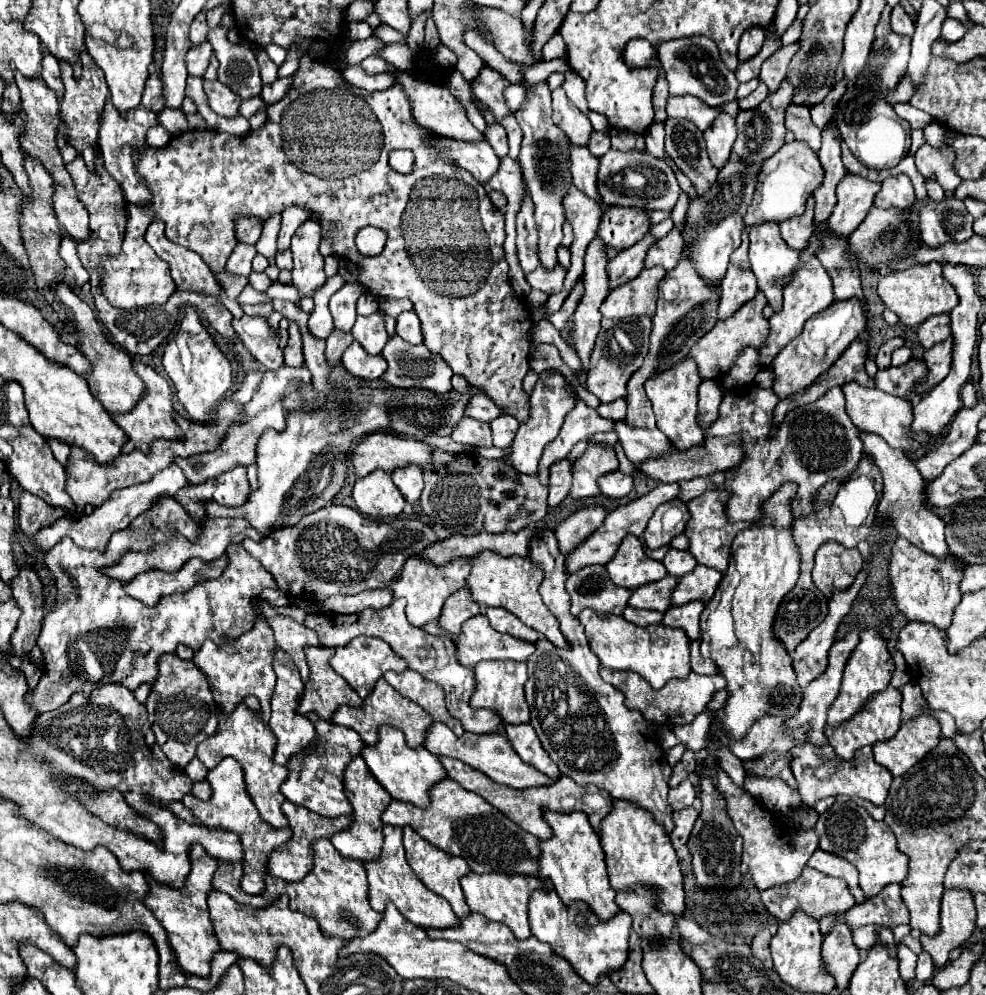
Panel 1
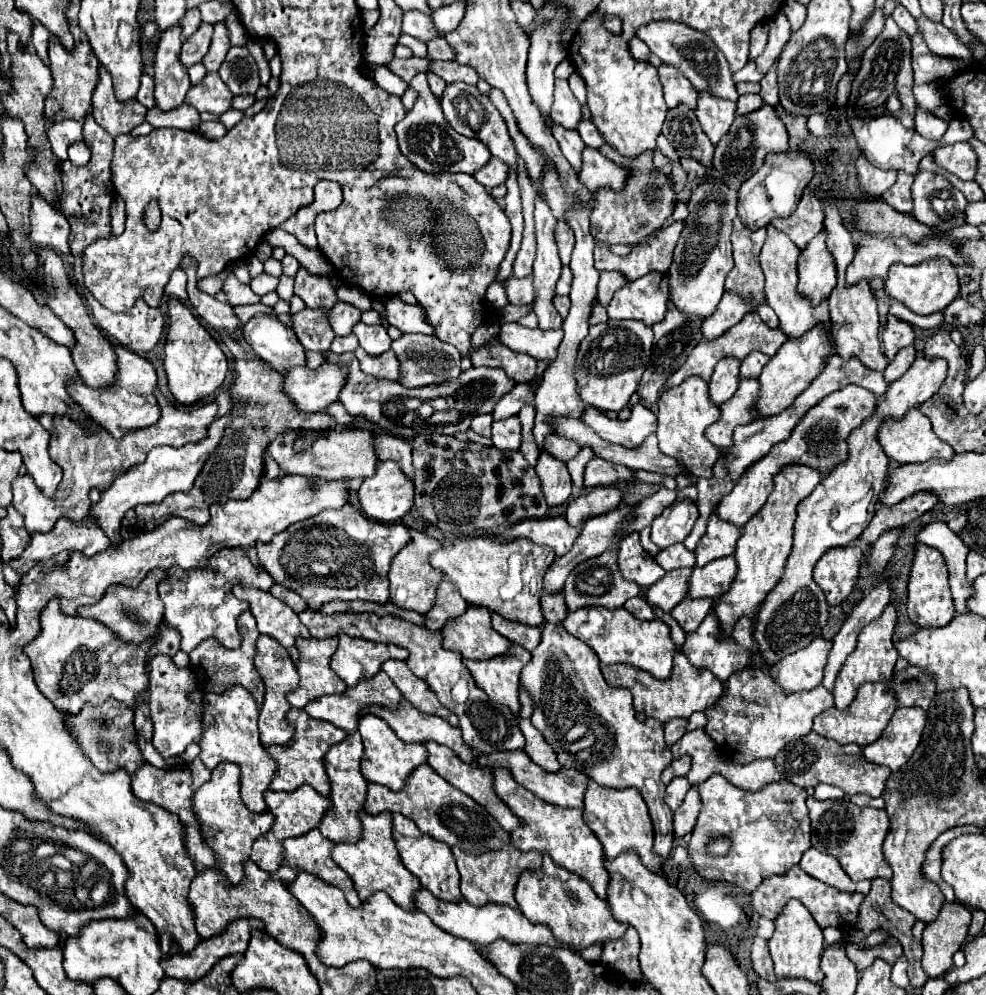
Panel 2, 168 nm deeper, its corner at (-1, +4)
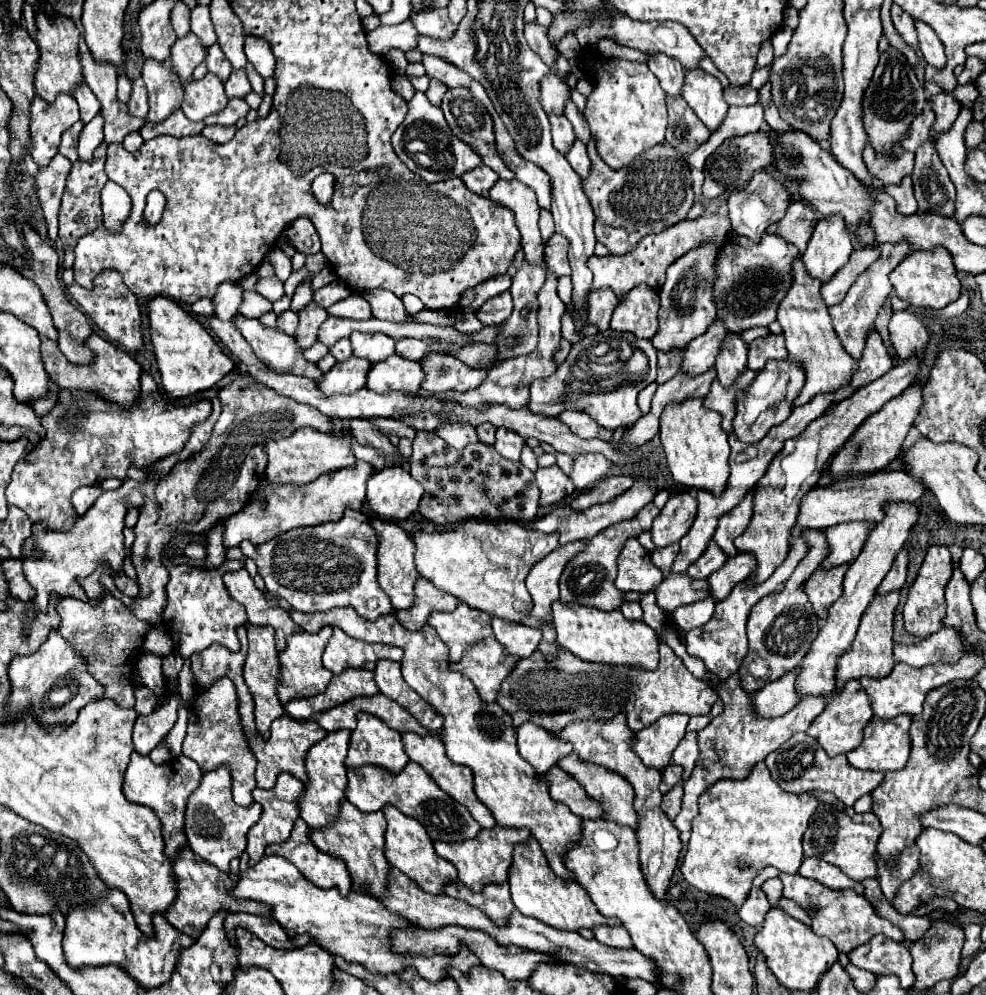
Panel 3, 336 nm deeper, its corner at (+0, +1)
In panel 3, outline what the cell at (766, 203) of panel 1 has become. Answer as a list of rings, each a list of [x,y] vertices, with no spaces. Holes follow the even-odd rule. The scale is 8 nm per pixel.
[[[757,171],[745,189],[741,189],[729,197],[727,205],[729,205],[729,219],[733,225],[733,231],[737,235],[749,237],[751,241],[759,243],[765,229],[769,225],[777,223],[779,219],[783,219],[783,215],[789,207],[789,193],[779,181],[769,177],[765,171]]]

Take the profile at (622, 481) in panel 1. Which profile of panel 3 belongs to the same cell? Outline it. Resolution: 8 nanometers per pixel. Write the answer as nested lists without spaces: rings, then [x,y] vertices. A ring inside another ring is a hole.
[[[589,453],[589,455],[575,455],[573,457],[573,471],[571,471],[571,481],[575,483],[577,489],[589,489],[595,485],[607,471],[611,469],[611,461],[607,461],[599,453]]]

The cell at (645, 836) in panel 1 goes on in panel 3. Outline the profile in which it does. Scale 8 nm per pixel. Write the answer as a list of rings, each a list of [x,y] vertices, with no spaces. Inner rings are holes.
[[[565,755],[557,767],[573,775],[591,795],[597,799],[609,821],[615,821],[619,825],[629,825],[637,829],[637,813],[633,809],[633,787],[613,771],[607,771],[605,767],[595,767],[595,763],[583,763],[579,757]]]

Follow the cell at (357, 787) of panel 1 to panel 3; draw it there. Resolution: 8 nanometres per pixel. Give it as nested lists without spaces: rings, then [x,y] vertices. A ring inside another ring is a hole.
[[[331,731],[327,733],[325,739],[315,743],[305,757],[305,767],[307,767],[307,783],[305,791],[299,795],[299,817],[309,825],[309,827],[325,827],[335,819],[339,811],[339,801],[345,797],[345,785],[347,785],[347,767],[345,767],[345,757],[347,757],[347,745],[349,745],[349,731]]]

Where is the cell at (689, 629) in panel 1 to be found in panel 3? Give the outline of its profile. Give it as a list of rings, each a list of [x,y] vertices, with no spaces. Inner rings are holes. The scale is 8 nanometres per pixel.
[[[707,597],[701,603],[691,603],[691,605],[683,605],[675,609],[673,619],[683,631],[689,631],[689,629],[695,629],[707,623],[713,615],[713,609],[715,609],[715,599]]]

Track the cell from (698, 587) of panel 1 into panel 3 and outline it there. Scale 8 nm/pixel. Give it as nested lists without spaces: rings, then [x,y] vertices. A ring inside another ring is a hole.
[[[737,553],[719,571],[709,575],[707,581],[711,585],[711,597],[717,601],[725,599],[735,585],[745,581],[747,575],[751,575],[753,569],[755,569],[755,559],[751,559],[751,555]]]

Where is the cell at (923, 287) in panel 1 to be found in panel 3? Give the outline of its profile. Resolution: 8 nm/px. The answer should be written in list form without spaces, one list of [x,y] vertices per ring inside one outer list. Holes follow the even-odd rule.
[[[941,247],[931,251],[911,251],[891,273],[891,283],[899,299],[909,301],[917,309],[943,309],[961,295],[961,283],[953,267],[951,255]]]

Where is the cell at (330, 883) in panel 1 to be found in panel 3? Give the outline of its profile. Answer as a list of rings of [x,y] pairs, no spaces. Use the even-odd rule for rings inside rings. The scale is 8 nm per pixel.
[[[303,819],[295,821],[291,837],[285,843],[267,845],[265,855],[271,853],[291,861],[305,879],[321,889],[337,887],[341,895],[347,895],[351,889],[351,875],[347,875],[343,861],[335,859],[335,855],[323,855],[323,851],[311,843],[309,827],[303,823]]]

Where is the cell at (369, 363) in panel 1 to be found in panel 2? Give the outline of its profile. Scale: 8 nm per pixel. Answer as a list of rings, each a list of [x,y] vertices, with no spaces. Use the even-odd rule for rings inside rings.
[[[358,348],[356,358],[360,362],[360,370],[364,374],[370,374],[374,378],[388,378],[388,380],[398,380],[398,360],[394,356],[392,350],[380,354],[380,356],[368,356],[368,352],[364,352],[362,348]]]

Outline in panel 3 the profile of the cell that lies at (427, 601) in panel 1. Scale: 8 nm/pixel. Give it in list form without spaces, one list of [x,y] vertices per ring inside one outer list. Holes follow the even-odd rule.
[[[371,517],[369,519],[371,527],[375,529],[375,533],[379,535],[379,547],[377,547],[377,581],[381,585],[381,589],[387,593],[391,605],[395,611],[399,609],[409,609],[413,605],[415,593],[413,593],[413,585],[419,577],[415,563],[413,563],[413,553],[415,553],[415,545],[411,541],[411,537],[393,521],[383,521],[379,517]]]

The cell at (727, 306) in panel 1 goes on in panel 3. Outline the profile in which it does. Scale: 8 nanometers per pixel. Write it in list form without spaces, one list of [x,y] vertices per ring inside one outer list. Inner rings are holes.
[[[715,321],[707,329],[707,333],[699,335],[697,339],[693,339],[687,345],[687,351],[685,351],[683,363],[681,363],[681,371],[687,373],[689,377],[697,377],[697,375],[709,371],[715,363],[715,357],[719,353],[719,345],[725,335],[727,335],[725,325]]]

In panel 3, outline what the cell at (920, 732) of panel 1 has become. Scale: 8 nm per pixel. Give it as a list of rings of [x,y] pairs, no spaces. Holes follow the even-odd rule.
[[[897,715],[895,719],[877,719],[873,717],[863,735],[863,743],[855,747],[855,751],[849,751],[845,757],[847,761],[857,767],[857,769],[869,769],[869,771],[899,771],[907,763],[907,755],[911,749],[911,737],[909,737],[909,727],[911,727],[911,715]]]

